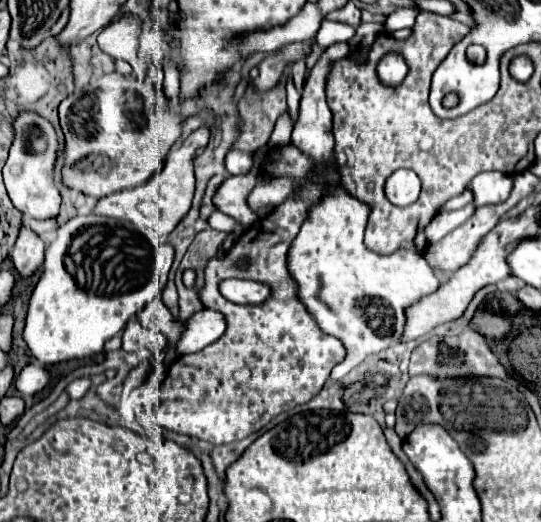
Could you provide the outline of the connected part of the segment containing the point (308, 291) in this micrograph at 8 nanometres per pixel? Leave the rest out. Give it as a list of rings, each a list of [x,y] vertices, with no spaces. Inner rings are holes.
[[[336,42],[332,46],[328,46],[322,54],[322,58],[318,60],[318,64],[314,66],[310,78],[306,80],[304,92],[302,92],[302,100],[300,100],[300,114],[298,120],[294,124],[292,130],[292,144],[298,146],[300,152],[312,156],[312,174],[304,180],[294,180],[294,178],[276,178],[276,180],[268,180],[268,182],[258,182],[254,186],[254,190],[248,196],[248,204],[250,208],[257,213],[264,206],[279,206],[288,200],[292,194],[298,194],[304,186],[304,182],[312,182],[312,184],[322,184],[324,186],[324,196],[312,204],[312,208],[308,212],[298,236],[294,238],[294,242],[290,244],[288,250],[288,272],[290,276],[296,280],[296,288],[298,288],[298,300],[308,308],[308,312],[314,316],[314,308],[318,310],[318,304],[322,304],[326,308],[326,312],[314,316],[318,326],[322,328],[322,332],[326,332],[328,336],[338,338],[342,344],[346,344],[346,358],[342,362],[338,362],[338,366],[334,366],[330,378],[332,380],[340,380],[342,376],[346,376],[354,366],[358,366],[366,356],[376,354],[396,342],[400,342],[400,334],[404,330],[404,310],[418,302],[422,296],[432,294],[438,288],[438,278],[434,276],[432,268],[428,266],[428,262],[424,260],[424,256],[415,253],[411,249],[399,249],[394,254],[382,256],[382,254],[374,254],[372,250],[368,250],[362,244],[362,230],[366,228],[368,222],[368,214],[370,214],[370,206],[358,198],[354,198],[352,194],[346,194],[344,186],[340,184],[340,174],[338,174],[338,166],[334,162],[334,136],[332,136],[332,114],[330,108],[326,104],[324,98],[324,78],[328,74],[328,68],[334,60],[348,56],[348,44],[346,42]],[[314,260],[318,260],[318,290],[314,294],[314,280],[310,280],[310,274],[314,274]]]

